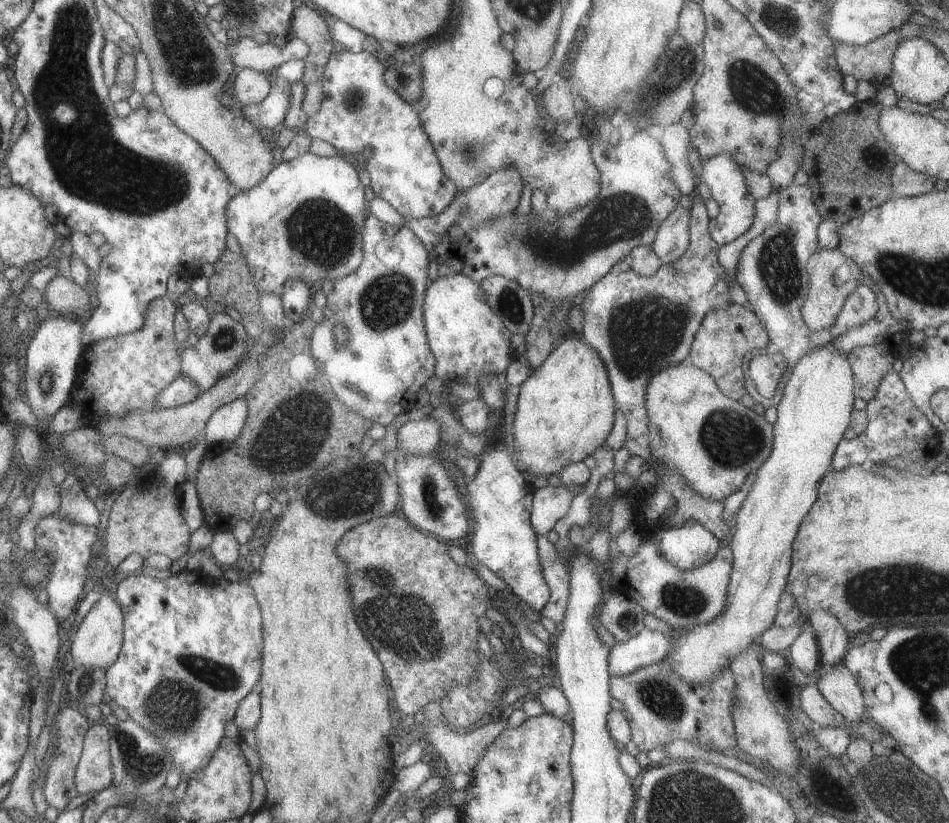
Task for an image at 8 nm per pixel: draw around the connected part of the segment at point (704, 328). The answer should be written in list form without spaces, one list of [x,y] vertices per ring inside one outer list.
[[[731,302],[725,308],[718,307],[705,314],[694,334],[689,357],[693,366],[712,376],[723,396],[738,401],[746,393],[741,358],[747,350],[764,349],[767,342],[767,331],[751,308]]]

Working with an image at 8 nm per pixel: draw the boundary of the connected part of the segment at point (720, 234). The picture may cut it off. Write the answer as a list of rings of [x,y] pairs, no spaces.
[[[716,154],[701,163],[701,175],[697,181],[707,185],[711,198],[717,202],[720,208],[719,214],[709,219],[708,224],[709,236],[719,247],[743,234],[751,226],[753,216],[755,216],[754,198],[745,186],[742,172],[739,170],[737,162],[733,162],[733,158],[729,154]]]

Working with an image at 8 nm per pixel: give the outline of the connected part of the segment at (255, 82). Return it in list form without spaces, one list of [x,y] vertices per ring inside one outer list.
[[[240,69],[232,84],[234,105],[245,107],[259,104],[267,96],[270,82],[265,73],[251,69]]]

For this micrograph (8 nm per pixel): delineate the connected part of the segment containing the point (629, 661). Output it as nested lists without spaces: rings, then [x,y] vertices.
[[[644,628],[637,636],[632,636],[625,642],[616,642],[610,648],[607,656],[609,676],[625,676],[637,668],[663,661],[669,650],[671,641],[668,636]]]

